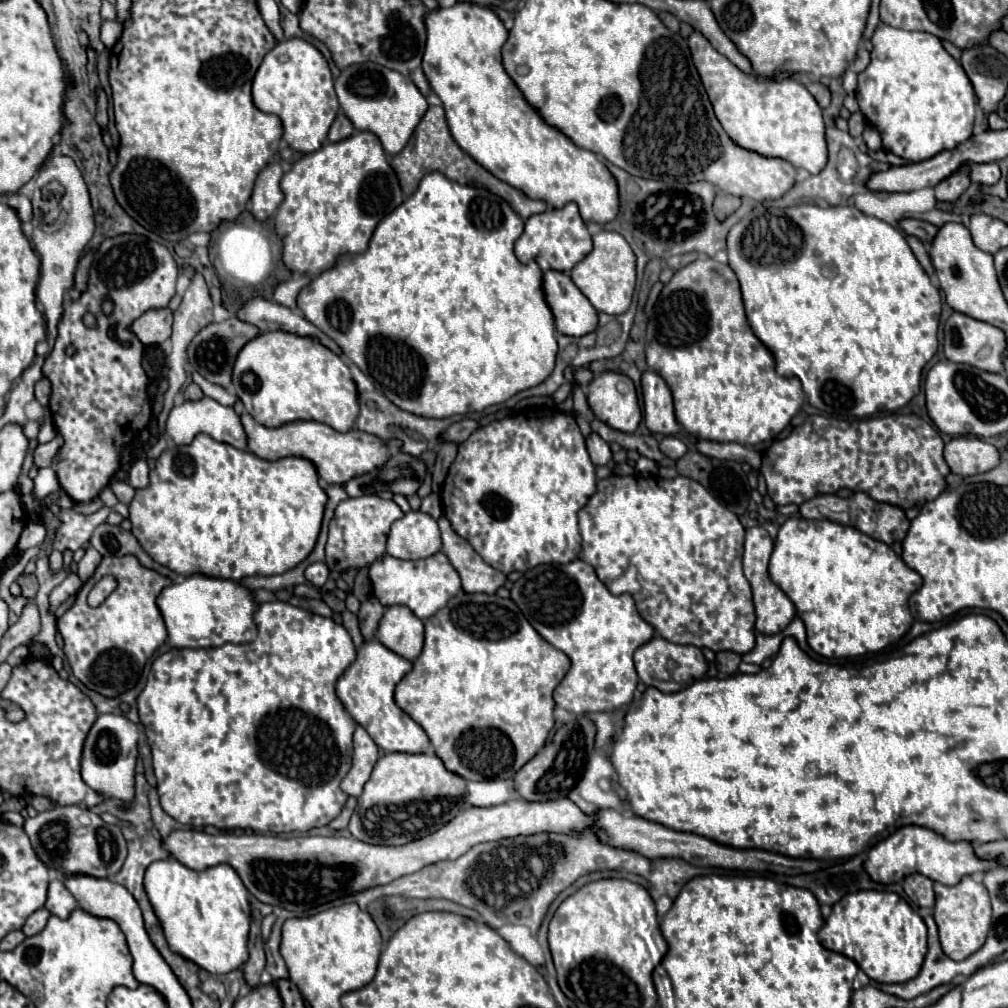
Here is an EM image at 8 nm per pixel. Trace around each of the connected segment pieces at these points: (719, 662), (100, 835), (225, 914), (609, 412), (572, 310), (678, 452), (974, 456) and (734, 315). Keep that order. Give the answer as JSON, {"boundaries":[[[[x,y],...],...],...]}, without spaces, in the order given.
{"boundaries":[[[[720,651],[720,653],[716,653],[716,667],[724,675],[734,675],[738,671],[740,661],[742,661],[740,655],[734,653],[734,651]]],[[[78,805],[54,807],[38,813],[36,817],[28,817],[24,831],[30,837],[38,859],[48,869],[54,867],[64,877],[90,875],[98,879],[112,879],[122,869],[126,859],[126,841],[120,827],[104,823],[98,813]]],[[[170,857],[150,863],[144,875],[144,889],[172,951],[214,975],[230,973],[248,961],[248,891],[232,867],[214,865],[204,871],[194,871]]],[[[606,371],[594,377],[588,387],[588,405],[598,421],[622,433],[634,433],[642,421],[636,387],[620,373]]],[[[544,271],[544,301],[554,315],[554,325],[562,335],[582,337],[596,329],[598,311],[562,271]]],[[[664,437],[660,441],[660,449],[664,455],[668,455],[672,459],[680,459],[686,453],[686,445],[678,437]]],[[[954,437],[944,449],[944,459],[952,473],[968,477],[994,469],[1000,463],[1000,453],[978,437]]],[[[700,257],[686,267],[680,267],[664,285],[648,319],[646,355],[648,367],[662,375],[672,389],[678,423],[690,435],[706,441],[734,441],[740,445],[768,441],[786,429],[804,403],[802,387],[790,387],[790,381],[786,383],[786,379],[776,373],[772,353],[752,333],[744,313],[736,273],[730,265],[718,263],[710,257]]]]}

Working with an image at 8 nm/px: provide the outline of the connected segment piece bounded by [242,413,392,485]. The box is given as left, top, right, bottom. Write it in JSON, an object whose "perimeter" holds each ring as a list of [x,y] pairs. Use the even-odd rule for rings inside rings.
{"perimeter":[[[248,413],[242,415],[242,425],[248,435],[248,449],[254,455],[262,459],[270,459],[270,461],[276,461],[288,455],[308,459],[316,465],[318,477],[322,477],[330,485],[346,485],[354,477],[372,473],[384,467],[392,455],[388,443],[384,443],[376,435],[370,435],[358,429],[352,429],[348,433],[338,433],[332,427],[318,423],[318,421],[294,421],[294,423],[286,423],[282,427],[270,429],[270,427],[256,423]]]}

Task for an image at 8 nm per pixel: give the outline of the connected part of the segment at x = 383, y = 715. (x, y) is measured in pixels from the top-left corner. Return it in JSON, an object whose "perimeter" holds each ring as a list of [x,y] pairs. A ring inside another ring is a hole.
{"perimeter":[[[366,641],[358,649],[356,661],[336,683],[336,695],[346,711],[386,753],[430,753],[430,739],[424,729],[394,701],[394,687],[410,669],[412,663],[404,657],[392,653],[378,641]]]}

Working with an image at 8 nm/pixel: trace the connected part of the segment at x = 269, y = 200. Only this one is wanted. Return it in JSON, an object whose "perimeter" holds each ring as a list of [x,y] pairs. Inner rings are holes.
{"perimeter":[[[270,163],[268,167],[264,167],[264,171],[260,171],[260,175],[254,183],[252,197],[250,197],[252,215],[258,221],[268,219],[282,203],[284,195],[280,189],[280,179],[282,179],[282,169],[278,163]]]}

